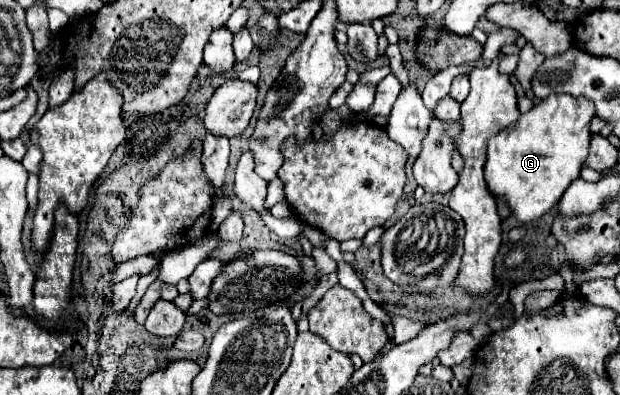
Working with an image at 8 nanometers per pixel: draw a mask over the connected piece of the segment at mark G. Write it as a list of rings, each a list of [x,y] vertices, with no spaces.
[[[565,93],[549,95],[511,123],[511,127],[505,127],[487,141],[485,179],[489,191],[505,199],[515,219],[521,223],[539,219],[561,199],[569,183],[579,177],[589,153],[589,125],[593,117],[595,105],[591,105],[589,99]]]

